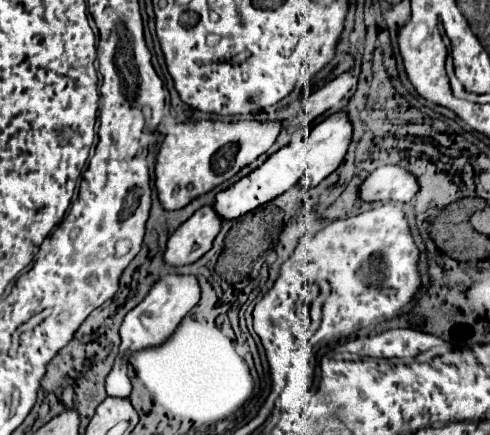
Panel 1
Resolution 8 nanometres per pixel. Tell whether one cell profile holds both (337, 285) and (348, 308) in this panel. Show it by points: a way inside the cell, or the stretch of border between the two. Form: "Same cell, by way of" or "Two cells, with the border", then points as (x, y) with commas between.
Same cell, by way of (347, 296)

